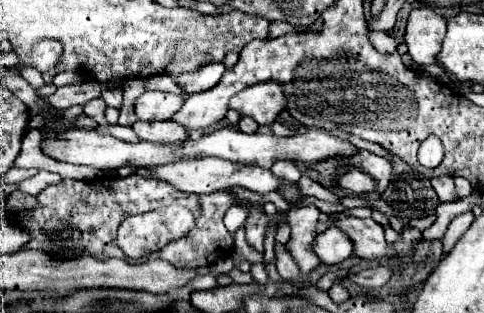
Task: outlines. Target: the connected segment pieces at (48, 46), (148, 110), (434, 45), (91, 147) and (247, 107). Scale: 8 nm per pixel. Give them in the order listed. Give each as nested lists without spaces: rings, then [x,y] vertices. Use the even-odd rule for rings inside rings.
[[[43,40],[43,42],[39,42],[35,48],[33,48],[33,52],[29,54],[29,58],[27,58],[27,62],[21,62],[15,70],[19,72],[21,68],[25,68],[25,66],[33,66],[33,68],[37,68],[39,72],[49,72],[57,62],[59,62],[59,58],[61,58],[61,44],[59,42],[55,42],[55,40]]]
[[[147,90],[135,102],[135,114],[139,120],[171,120],[173,114],[183,106],[185,96],[165,94],[165,92],[151,92]]]
[[[429,6],[417,8],[409,14],[405,42],[415,64],[429,66],[435,62],[435,56],[441,50],[441,42],[445,38],[445,30],[447,20]]]
[[[67,130],[65,134],[61,134],[61,138],[49,138],[49,142],[45,142],[45,138],[41,140],[41,150],[51,156],[53,160],[59,162],[69,162],[69,164],[83,164],[83,166],[91,166],[97,170],[107,170],[107,168],[121,168],[123,164],[135,164],[135,166],[157,166],[157,164],[171,164],[177,160],[191,160],[191,158],[177,158],[173,148],[169,146],[161,146],[161,144],[153,144],[153,142],[137,142],[137,144],[129,144],[129,142],[121,142],[113,136],[101,136],[95,130]]]
[[[261,82],[235,94],[229,108],[259,124],[271,124],[285,110],[285,90],[279,82]]]

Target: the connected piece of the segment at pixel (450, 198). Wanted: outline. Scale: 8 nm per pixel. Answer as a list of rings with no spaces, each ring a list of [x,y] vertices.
[[[437,176],[437,178],[431,180],[431,184],[433,184],[433,188],[435,188],[435,192],[437,192],[441,202],[455,202],[455,200],[459,200],[459,196],[455,192],[455,186],[453,186],[453,178]]]

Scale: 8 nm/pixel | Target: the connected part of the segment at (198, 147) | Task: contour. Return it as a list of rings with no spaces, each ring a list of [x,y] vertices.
[[[225,126],[221,130],[215,130],[211,134],[201,136],[199,140],[187,140],[185,148],[193,150],[193,154],[201,154],[203,158],[205,156],[217,156],[217,158],[225,158],[229,162],[245,162],[245,164],[255,164],[261,168],[271,168],[271,164],[277,160],[317,162],[317,160],[325,160],[331,156],[353,156],[357,152],[355,146],[331,136],[325,130],[307,130],[307,134],[303,134],[303,136],[295,134],[289,138],[279,138],[273,134],[259,134],[259,132],[243,134],[235,126]]]

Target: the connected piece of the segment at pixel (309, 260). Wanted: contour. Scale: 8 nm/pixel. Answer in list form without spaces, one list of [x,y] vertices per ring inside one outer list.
[[[315,206],[289,208],[287,212],[277,212],[273,216],[275,224],[285,222],[291,228],[291,256],[299,264],[301,274],[309,274],[319,266],[319,258],[311,252],[311,242],[317,236],[315,226],[319,222],[319,216],[321,212]]]

